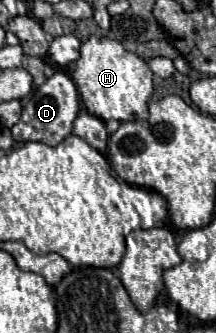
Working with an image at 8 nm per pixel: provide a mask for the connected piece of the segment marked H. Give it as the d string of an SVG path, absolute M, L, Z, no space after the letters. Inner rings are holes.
M91 36L81 46L81 56L75 62L73 82L81 94L85 108L101 118L101 120L145 120L149 118L149 98L153 94L153 72L149 70L147 62L141 60L137 54L127 52L121 42L111 40L107 36L97 38Z

